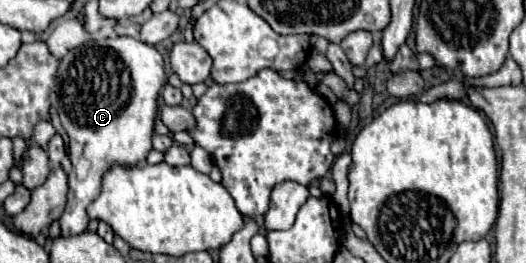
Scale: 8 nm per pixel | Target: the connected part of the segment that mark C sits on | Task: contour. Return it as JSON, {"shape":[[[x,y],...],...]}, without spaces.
{"shape":[[[92,37],[88,43],[72,49],[58,67],[58,81],[54,87],[56,93],[56,111],[60,121],[70,137],[70,161],[72,173],[68,175],[68,205],[60,217],[62,237],[80,235],[88,227],[86,207],[100,193],[100,179],[114,163],[120,165],[142,165],[148,151],[152,149],[154,119],[158,115],[158,95],[166,83],[164,59],[148,43],[136,41],[132,37]]]}

